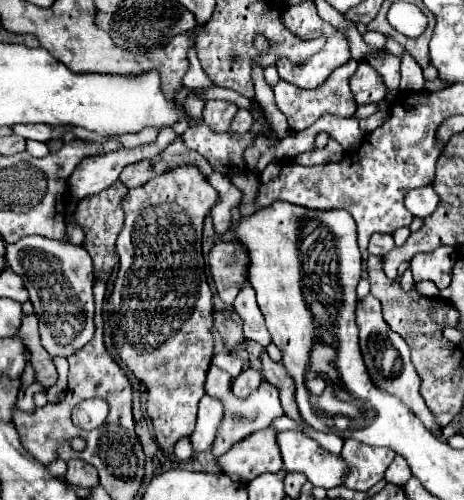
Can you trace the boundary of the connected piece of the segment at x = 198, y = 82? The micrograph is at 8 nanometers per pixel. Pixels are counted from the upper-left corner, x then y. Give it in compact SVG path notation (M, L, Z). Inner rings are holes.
M192 44L190 50L188 50L188 70L186 70L186 74L184 74L182 84L184 84L186 88L204 88L204 86L212 86L212 82L208 80L208 76L204 74L204 70L202 70L200 64L198 64L194 44Z

